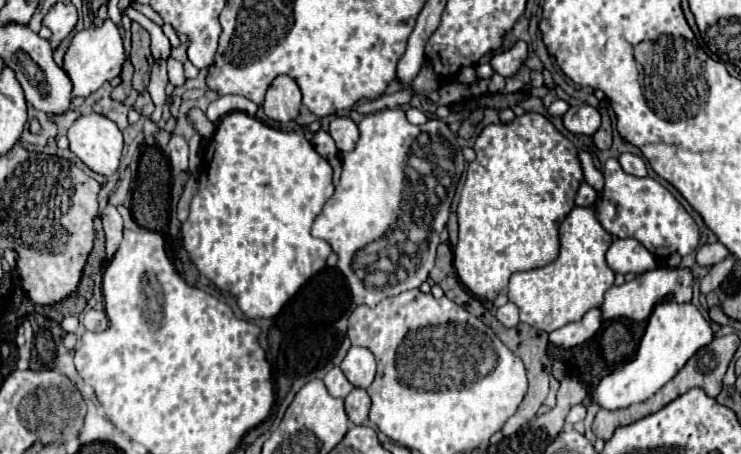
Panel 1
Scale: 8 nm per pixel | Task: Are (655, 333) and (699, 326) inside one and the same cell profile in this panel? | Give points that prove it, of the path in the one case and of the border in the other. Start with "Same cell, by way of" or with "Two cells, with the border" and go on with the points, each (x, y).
Same cell, by way of (677, 331)

